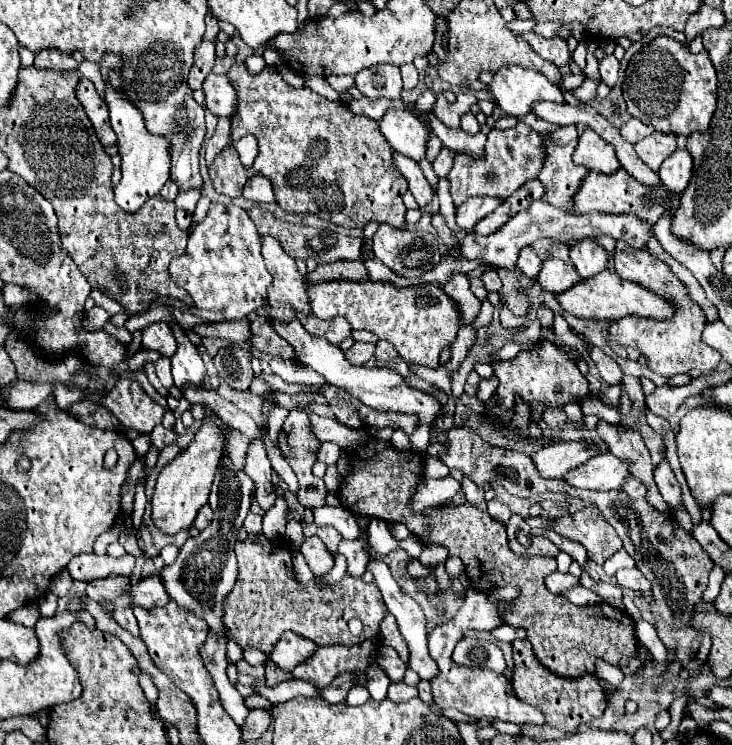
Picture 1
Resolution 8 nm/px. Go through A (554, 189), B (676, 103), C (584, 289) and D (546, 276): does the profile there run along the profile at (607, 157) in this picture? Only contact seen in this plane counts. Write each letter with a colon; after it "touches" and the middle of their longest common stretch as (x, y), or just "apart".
A: touches (574, 161)
B: apart
C: apart
D: apart

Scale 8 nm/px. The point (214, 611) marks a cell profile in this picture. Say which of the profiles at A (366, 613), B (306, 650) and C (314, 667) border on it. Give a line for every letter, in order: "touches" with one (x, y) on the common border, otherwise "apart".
A: touches (230, 591)
B: apart
C: apart

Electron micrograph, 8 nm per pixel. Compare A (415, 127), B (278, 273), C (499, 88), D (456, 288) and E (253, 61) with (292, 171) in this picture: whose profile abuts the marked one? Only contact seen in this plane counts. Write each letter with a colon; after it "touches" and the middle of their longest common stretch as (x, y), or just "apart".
A: touches (384, 136)
B: apart
C: apart
D: apart
E: touches (252, 73)

